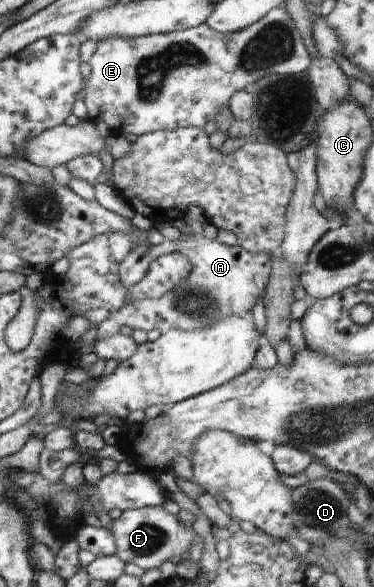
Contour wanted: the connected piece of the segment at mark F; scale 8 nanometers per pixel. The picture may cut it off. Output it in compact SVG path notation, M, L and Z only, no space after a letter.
M161 506L141 507L138 509L127 509L118 520L112 522L112 533L116 542L116 555L126 564L136 564L143 570L160 567L166 560L181 561L188 556L191 544L197 534L192 528L184 527L176 515L169 513Z

